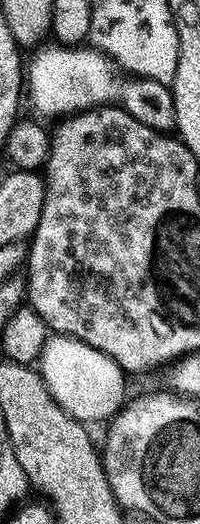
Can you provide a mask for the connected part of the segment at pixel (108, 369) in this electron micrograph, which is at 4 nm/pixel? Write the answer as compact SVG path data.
M51 335L43 346L38 361L38 371L54 402L62 406L81 422L104 420L120 411L124 397L124 379L126 374L105 352L94 350L88 343L72 336Z

